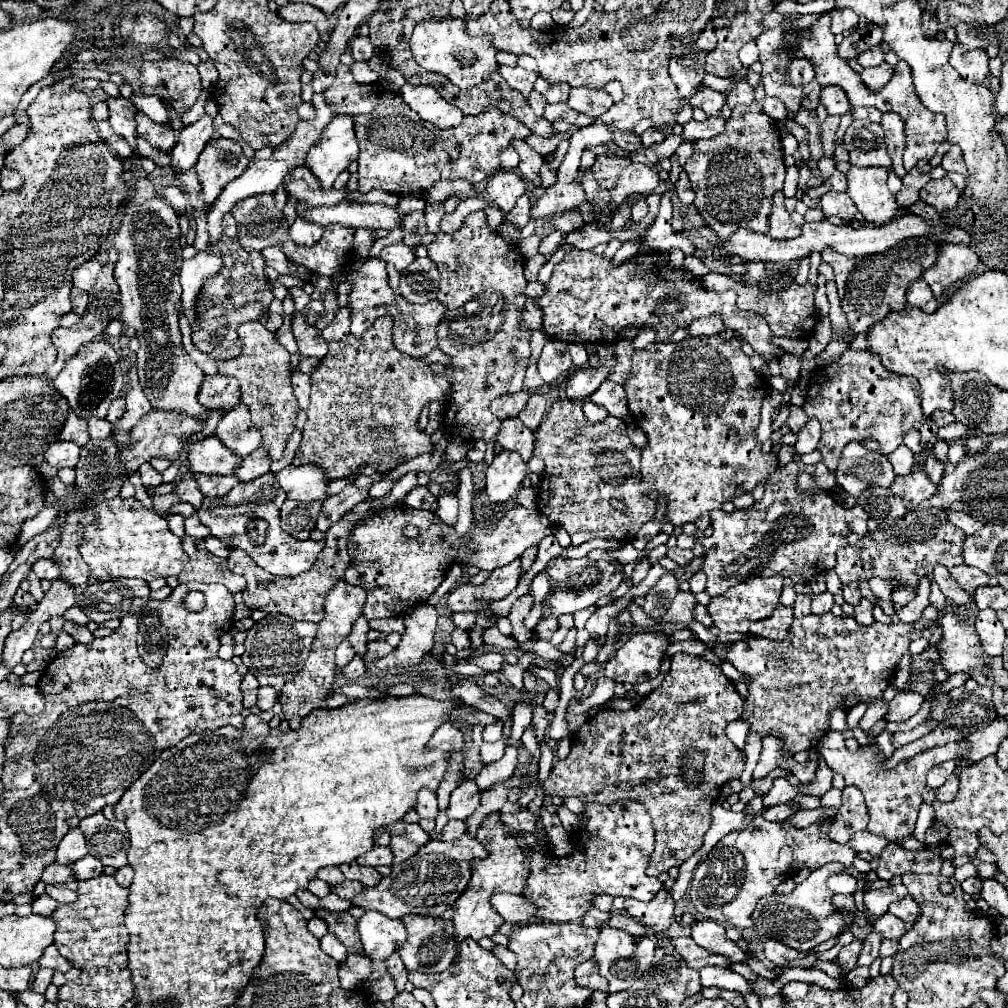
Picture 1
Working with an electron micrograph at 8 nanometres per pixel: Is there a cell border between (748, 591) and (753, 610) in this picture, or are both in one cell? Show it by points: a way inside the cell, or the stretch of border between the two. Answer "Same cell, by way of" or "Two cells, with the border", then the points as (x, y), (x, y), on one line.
Same cell, by way of (753, 600)

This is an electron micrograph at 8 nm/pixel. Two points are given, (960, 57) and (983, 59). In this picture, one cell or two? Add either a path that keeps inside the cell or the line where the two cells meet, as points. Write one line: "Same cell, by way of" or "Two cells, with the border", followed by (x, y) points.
Same cell, by way of (964, 62)

